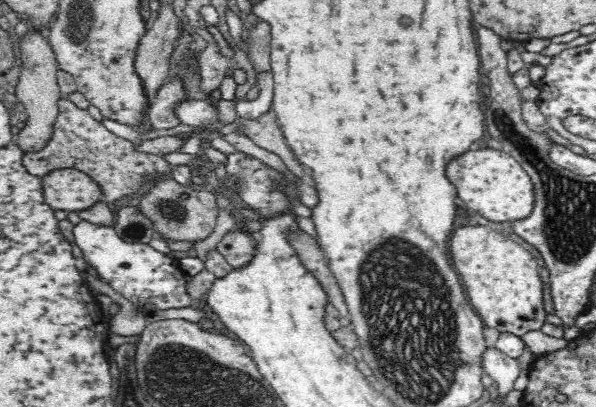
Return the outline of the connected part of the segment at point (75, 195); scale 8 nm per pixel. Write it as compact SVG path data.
M74 168L52 171L42 177L42 184L45 203L54 211L85 211L106 201L98 183Z

